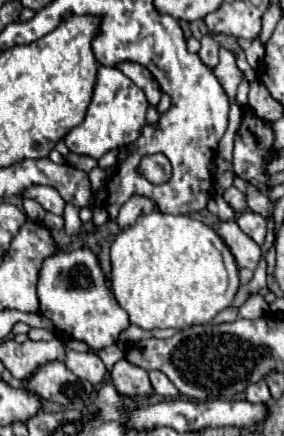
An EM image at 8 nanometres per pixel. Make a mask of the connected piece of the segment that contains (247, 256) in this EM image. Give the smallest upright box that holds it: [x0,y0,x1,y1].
[216,222,262,270]

